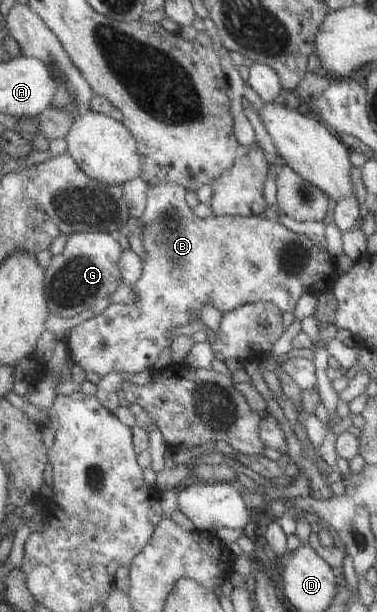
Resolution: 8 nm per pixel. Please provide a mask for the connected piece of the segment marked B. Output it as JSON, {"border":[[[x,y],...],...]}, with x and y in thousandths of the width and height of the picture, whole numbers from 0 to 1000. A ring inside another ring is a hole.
{"border":[[[395,299],[387,337],[369,358],[379,366],[385,422],[371,451],[340,466],[363,492],[347,497],[294,495],[265,515],[249,515],[178,542],[172,569],[180,583],[228,608],[247,606],[276,614],[294,606],[366,609],[398,603],[422,587],[422,577],[451,570],[459,554],[454,539],[528,521],[531,508],[546,497],[565,498],[592,513],[666,493],[714,493],[748,511],[772,510],[804,479],[836,482],[841,477],[878,475],[902,451],[891,422],[878,420],[865,407],[836,404],[814,384],[782,381],[698,351],[531,356],[496,333],[496,314],[467,299]]]}

